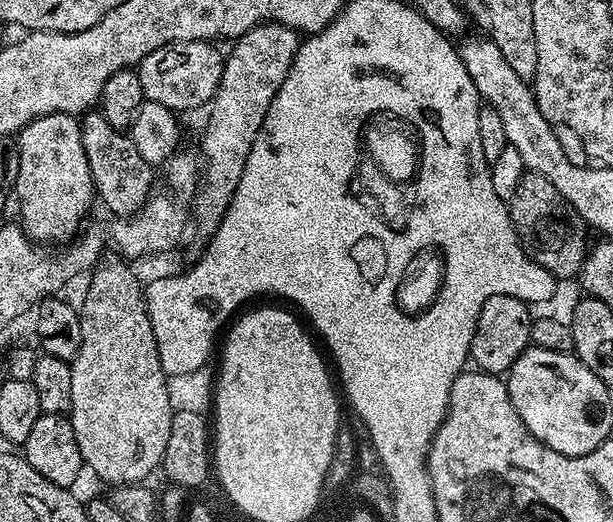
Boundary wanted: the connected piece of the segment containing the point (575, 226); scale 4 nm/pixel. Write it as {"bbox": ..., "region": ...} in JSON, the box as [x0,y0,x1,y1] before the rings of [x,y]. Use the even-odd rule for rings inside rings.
{"bbox":[508,171,588,278],"region":[[[527,171],[523,173],[516,187],[516,195],[512,195],[508,204],[510,218],[526,254],[556,278],[577,278],[586,258],[588,229],[582,218],[574,212],[574,208],[560,195],[560,191],[556,191],[556,187],[552,187],[552,183],[544,179],[544,175]]]}

